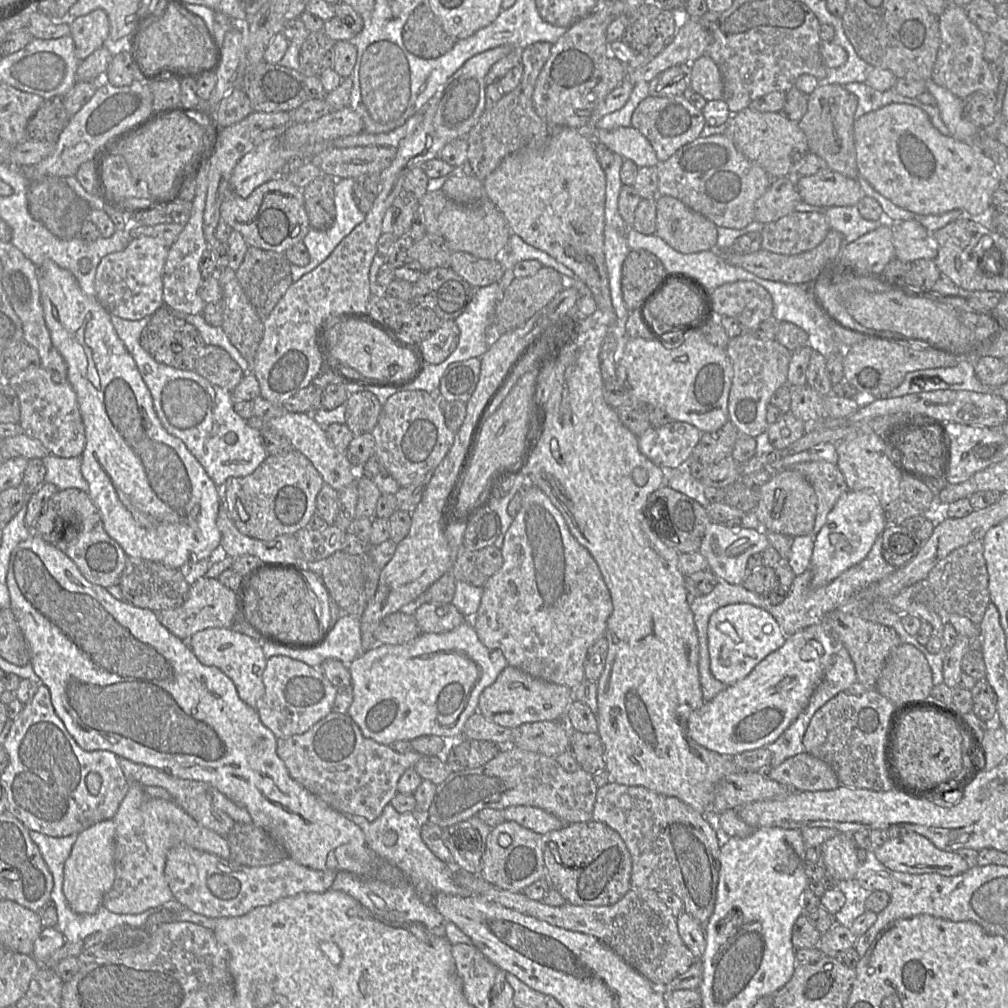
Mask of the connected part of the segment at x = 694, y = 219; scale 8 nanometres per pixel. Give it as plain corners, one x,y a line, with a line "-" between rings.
671,196
656,197
656,235
683,254
716,249
717,226

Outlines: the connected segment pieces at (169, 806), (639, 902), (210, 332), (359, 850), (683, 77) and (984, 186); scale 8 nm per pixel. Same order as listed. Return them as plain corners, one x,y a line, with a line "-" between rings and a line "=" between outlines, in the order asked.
129,783
112,820
116,827
115,878
103,905
115,914
140,914
173,899
164,869
169,850
178,844
187,844
220,859
229,858
229,844
224,836
199,824
174,801
147,797
144,787
137,783
=
455,868
454,882
469,890
472,896
532,916
552,926
597,938
654,985
668,984
686,972
696,961
679,934
677,917
654,890
632,888
617,903
609,906
575,906
566,902
562,906
553,907
531,900
522,892
498,888
479,874
472,874
463,869
=
179,311
173,312
178,318
184,319
188,323
192,324
199,331
206,345
214,345
223,348
231,358
234,358
236,363
245,373
249,372
248,362
230,342
222,327
209,325
202,315
185,314
=
33,533
11,552
6,581
10,594
10,608
28,645
29,663
40,678
40,684
44,684
49,689
56,714
83,750
111,751
118,757
154,767
171,776
209,784
236,805
245,808
252,818
252,823
263,828
280,844
289,858
311,869
334,872
344,870
359,876
376,878
392,885
407,883
405,875
398,867
369,848
364,833
357,824
290,776
286,765
277,754
278,738
262,723
257,710
240,699
233,681
219,668
202,664
187,646
187,641
179,639
160,623
156,612
133,606
125,600
118,600
104,587
89,582
66,554
=
691,64
672,66
649,82
649,95
675,96
683,95
685,89
690,88
=
888,104
855,119
853,135
858,174
895,205
916,216
961,210
971,218
985,218
990,211
992,195
1000,183
994,162
970,142
942,135
923,110
910,104

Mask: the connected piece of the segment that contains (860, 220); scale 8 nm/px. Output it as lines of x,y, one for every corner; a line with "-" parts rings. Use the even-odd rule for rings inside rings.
857,205
829,207
824,210
824,215
830,229
843,236
844,244
855,241
864,234
879,228
885,222
885,220
864,219

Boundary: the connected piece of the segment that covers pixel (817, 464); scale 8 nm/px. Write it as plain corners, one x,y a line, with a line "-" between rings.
826,461
801,462
790,468
801,473
815,490
817,514
812,535
816,535
840,496
849,490
846,480
837,464

